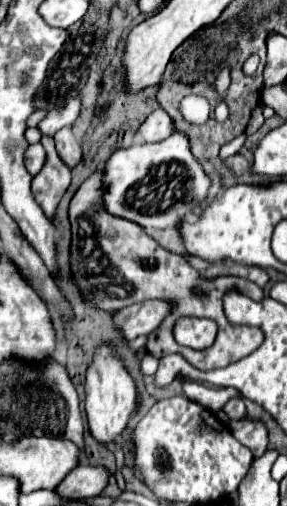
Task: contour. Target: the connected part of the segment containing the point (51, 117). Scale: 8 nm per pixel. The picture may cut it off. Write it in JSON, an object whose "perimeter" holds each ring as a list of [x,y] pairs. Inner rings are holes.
{"perimeter":[[[74,98],[62,108],[52,108],[46,114],[46,118],[38,124],[38,130],[42,132],[42,136],[54,136],[60,128],[72,126],[76,116],[78,116],[78,112],[80,112],[80,100]]]}

